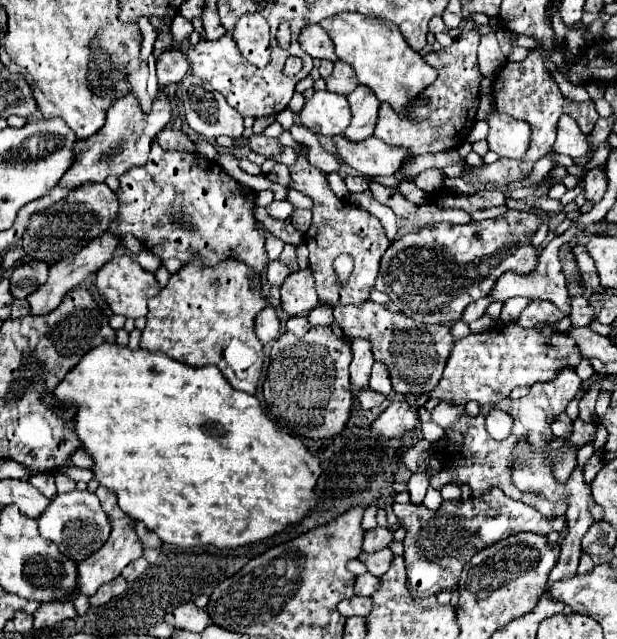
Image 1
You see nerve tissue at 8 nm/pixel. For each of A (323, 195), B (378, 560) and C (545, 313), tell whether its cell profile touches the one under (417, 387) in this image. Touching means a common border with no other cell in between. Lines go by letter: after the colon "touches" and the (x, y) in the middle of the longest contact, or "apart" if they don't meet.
A: touches (350, 304)
B: apart
C: apart

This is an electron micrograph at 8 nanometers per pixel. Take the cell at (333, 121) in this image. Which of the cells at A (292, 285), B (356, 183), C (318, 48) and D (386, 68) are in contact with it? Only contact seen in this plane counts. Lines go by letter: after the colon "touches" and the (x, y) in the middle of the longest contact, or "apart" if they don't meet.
A: apart
B: apart
C: apart
D: apart

